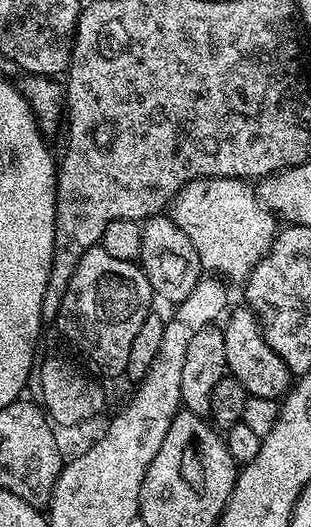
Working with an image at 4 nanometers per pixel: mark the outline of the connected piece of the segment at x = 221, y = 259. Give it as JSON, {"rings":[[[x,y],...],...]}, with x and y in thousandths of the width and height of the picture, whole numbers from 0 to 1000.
{"rings":[[[627,340],[550,380],[556,423],[627,465],[650,509],[740,539],[785,539],[826,497],[871,472],[897,436],[894,410],[839,387],[823,361],[801,353],[781,340]]]}

